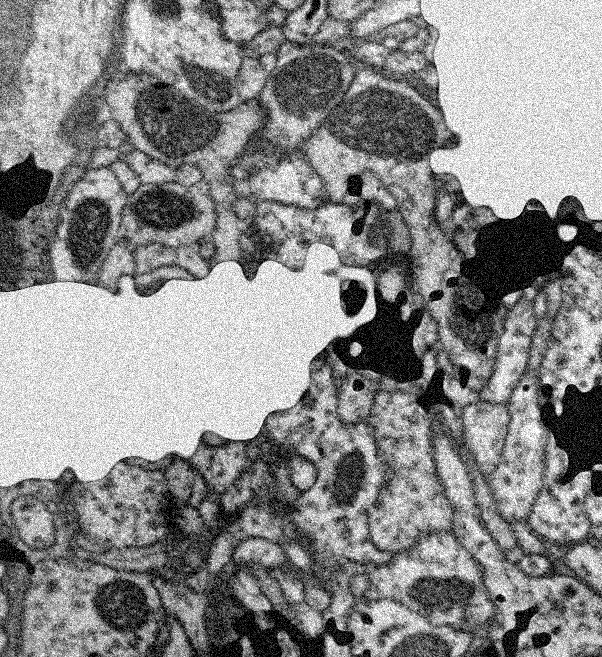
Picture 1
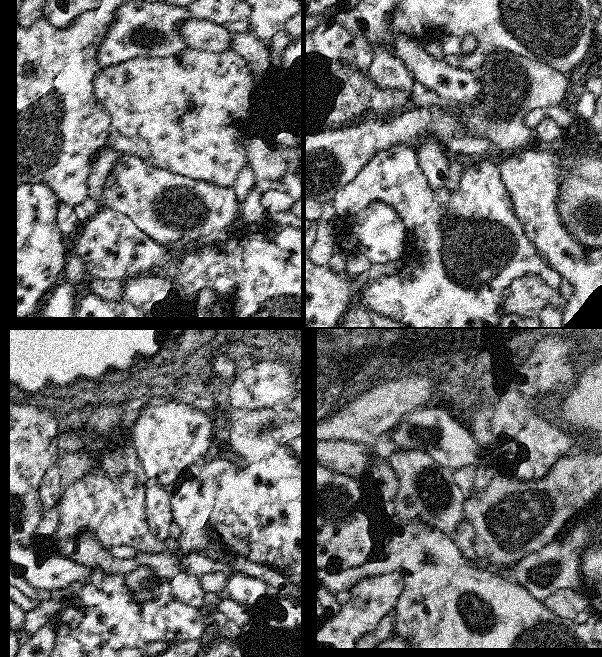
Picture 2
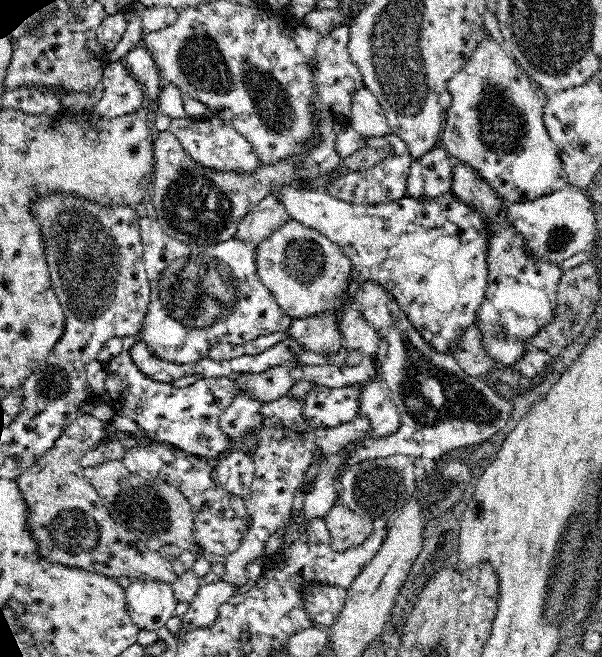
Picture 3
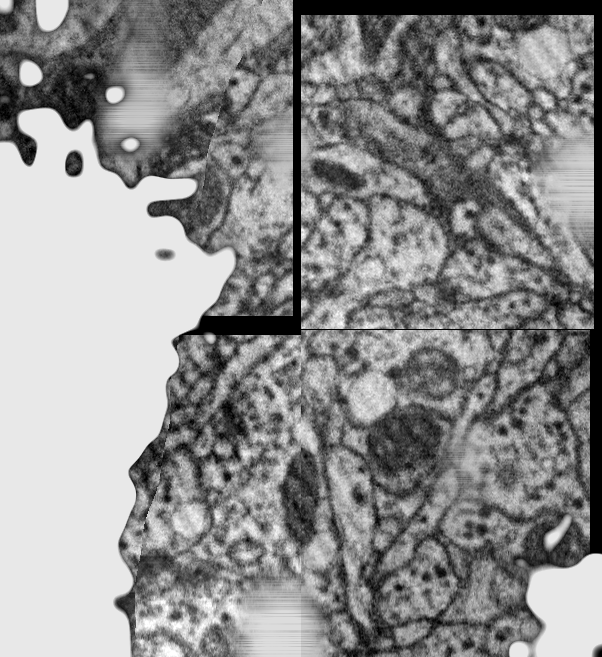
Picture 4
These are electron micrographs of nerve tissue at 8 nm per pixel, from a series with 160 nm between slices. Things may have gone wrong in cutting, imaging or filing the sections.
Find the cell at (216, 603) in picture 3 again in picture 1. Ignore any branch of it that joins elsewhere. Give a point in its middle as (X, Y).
(242, 19)

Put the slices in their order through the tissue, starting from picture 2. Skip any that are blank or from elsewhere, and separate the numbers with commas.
2, 1, 4, 3

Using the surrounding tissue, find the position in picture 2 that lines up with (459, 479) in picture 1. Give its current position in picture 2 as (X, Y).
(161, 147)

